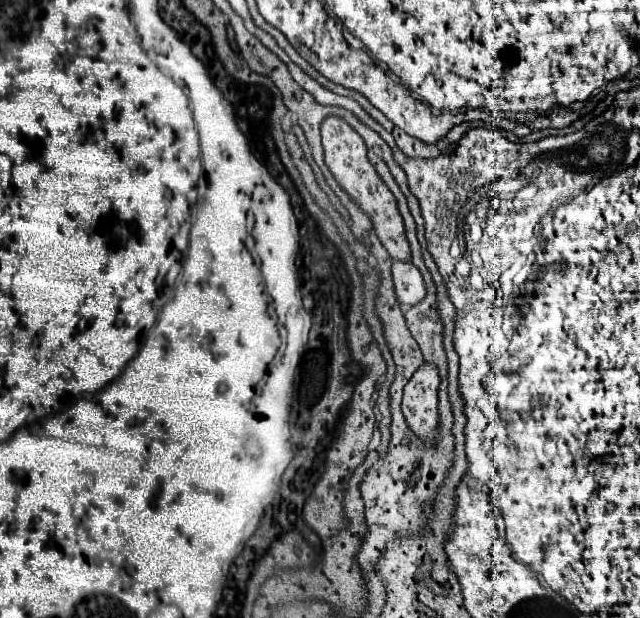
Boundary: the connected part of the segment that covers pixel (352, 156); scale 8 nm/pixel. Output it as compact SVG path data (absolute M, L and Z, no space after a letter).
M328 116L322 122L322 146L324 146L324 162L330 168L334 180L356 202L356 206L370 218L372 228L374 228L378 240L382 242L382 246L386 246L388 254L394 260L408 262L410 246L404 236L404 224L402 224L402 216L398 214L398 208L396 208L396 198L392 196L392 192L386 188L382 178L376 174L376 170L368 162L364 140L344 120Z

